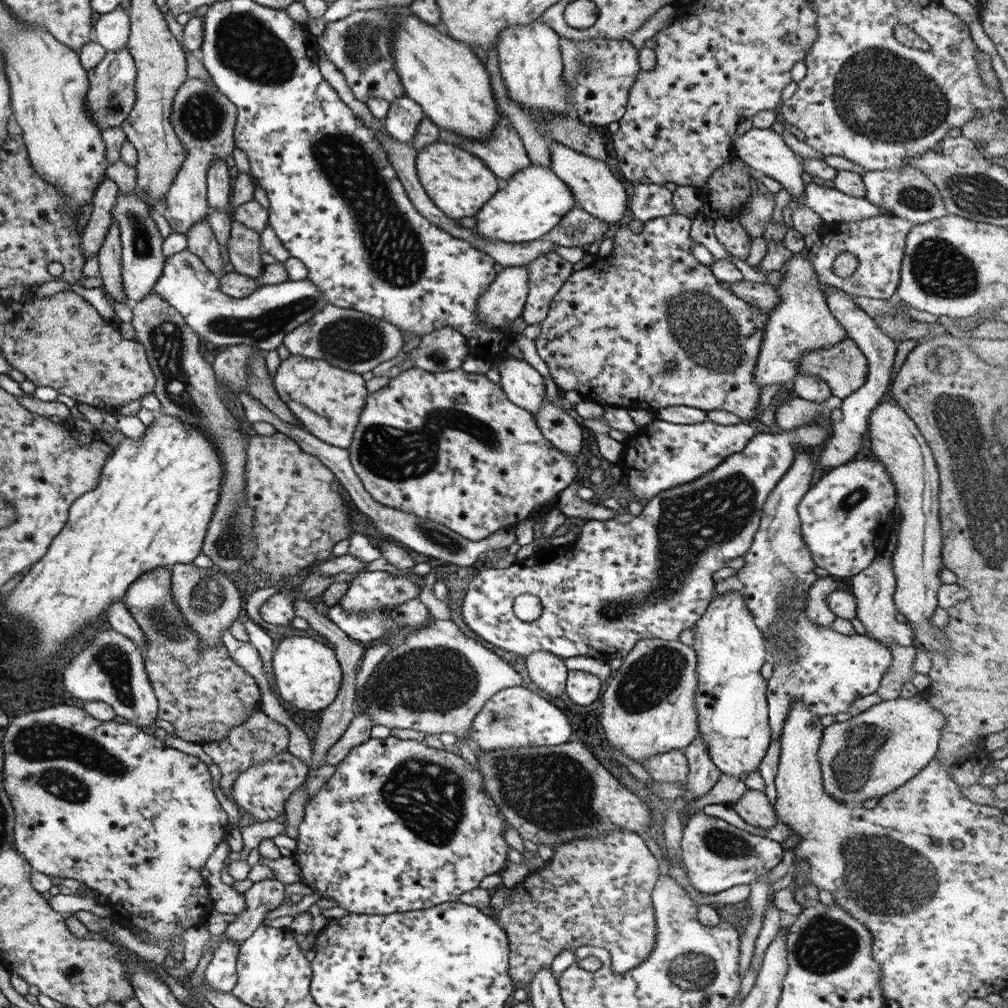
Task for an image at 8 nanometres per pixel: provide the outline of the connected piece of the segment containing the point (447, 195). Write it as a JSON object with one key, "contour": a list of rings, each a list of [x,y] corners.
{"contour":[[[426,145],[416,153],[414,168],[429,200],[450,219],[475,216],[489,197],[497,192],[496,177],[485,164],[476,156],[454,145]]]}

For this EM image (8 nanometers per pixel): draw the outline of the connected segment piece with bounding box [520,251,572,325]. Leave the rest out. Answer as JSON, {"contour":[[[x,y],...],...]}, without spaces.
{"contour":[[[555,251],[538,256],[526,264],[528,293],[520,314],[524,322],[541,322],[547,314],[551,299],[572,273],[572,264]]]}

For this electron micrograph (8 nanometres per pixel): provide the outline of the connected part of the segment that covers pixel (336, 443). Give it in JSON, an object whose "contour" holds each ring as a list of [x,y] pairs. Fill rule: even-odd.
{"contour":[[[289,355],[287,359],[280,360],[272,385],[309,434],[325,444],[347,450],[368,395],[365,381],[357,372],[337,368],[323,360]]]}

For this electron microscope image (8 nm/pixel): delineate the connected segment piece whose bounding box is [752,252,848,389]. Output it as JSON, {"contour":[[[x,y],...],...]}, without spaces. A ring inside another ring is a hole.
{"contour":[[[803,252],[793,254],[779,271],[780,281],[774,287],[778,301],[776,307],[767,313],[760,352],[752,372],[753,382],[759,389],[791,380],[797,374],[796,368],[803,353],[824,349],[848,338],[843,327],[829,312],[820,291],[820,280]]]}

